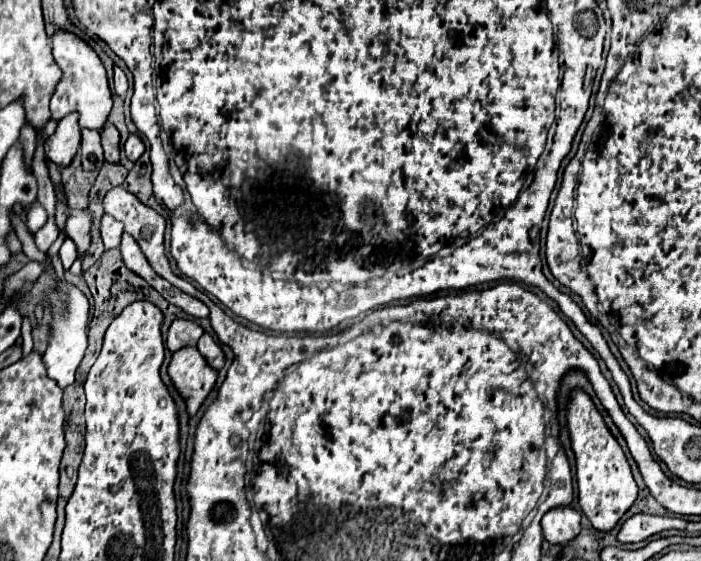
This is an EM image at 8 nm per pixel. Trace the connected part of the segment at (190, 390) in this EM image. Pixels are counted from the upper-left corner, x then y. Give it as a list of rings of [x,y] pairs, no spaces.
[[[182,348],[172,354],[168,374],[176,390],[184,396],[188,414],[194,416],[210,390],[218,380],[218,370],[214,370],[198,348]]]

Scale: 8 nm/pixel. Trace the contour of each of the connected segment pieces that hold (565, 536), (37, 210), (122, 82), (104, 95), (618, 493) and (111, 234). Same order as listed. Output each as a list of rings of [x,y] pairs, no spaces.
[[[558,506],[544,514],[542,534],[550,544],[566,544],[580,532],[580,512],[572,506]]]
[[[36,202],[30,206],[28,210],[28,216],[26,216],[26,224],[28,224],[28,230],[30,232],[36,232],[38,228],[42,228],[46,222],[46,210]]]
[[[114,66],[114,90],[120,98],[124,98],[126,90],[128,90],[128,78],[126,78],[124,70],[118,68],[118,66]]]
[[[58,28],[52,34],[50,42],[52,42],[52,50],[54,50],[54,60],[62,70],[62,78],[56,84],[52,98],[50,98],[52,120],[62,120],[66,114],[76,110],[80,114],[82,128],[102,130],[102,126],[106,124],[108,112],[112,108],[112,94],[110,94],[110,86],[108,86],[106,68],[104,68],[100,56],[80,36],[66,32],[62,28]]]
[[[582,388],[570,390],[570,400],[566,404],[566,424],[570,432],[572,450],[576,456],[576,482],[578,502],[582,512],[590,518],[596,530],[608,532],[624,516],[624,512],[634,504],[638,496],[638,486],[632,478],[630,464],[618,440],[606,426],[602,414],[594,406],[592,398]]]
[[[104,214],[104,216],[102,216],[100,230],[102,230],[102,240],[104,240],[106,250],[118,248],[120,236],[122,236],[122,224],[118,224],[118,220],[114,220],[112,216],[106,216],[106,214]]]

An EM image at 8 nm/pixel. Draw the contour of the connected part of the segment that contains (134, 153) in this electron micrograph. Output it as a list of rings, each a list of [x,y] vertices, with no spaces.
[[[130,134],[130,138],[128,138],[128,140],[126,140],[126,144],[124,144],[124,152],[126,152],[128,160],[136,162],[136,160],[144,154],[144,142],[142,142],[142,138],[140,138],[140,136]]]

